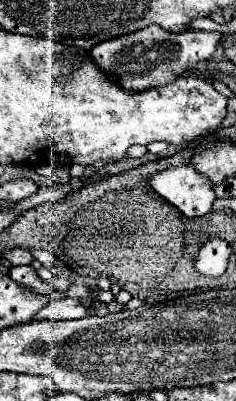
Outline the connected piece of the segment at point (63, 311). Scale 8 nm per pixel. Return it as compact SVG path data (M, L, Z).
M74 298L52 300L38 312L38 320L78 320L84 316L88 316L88 308Z

